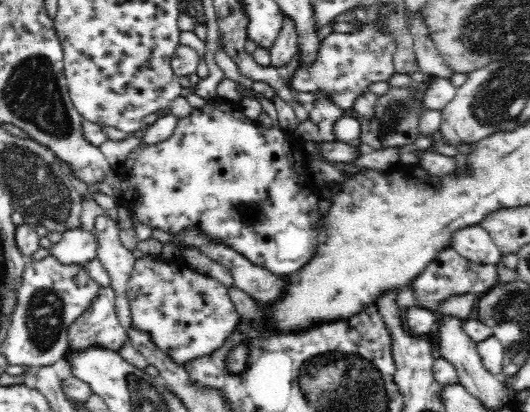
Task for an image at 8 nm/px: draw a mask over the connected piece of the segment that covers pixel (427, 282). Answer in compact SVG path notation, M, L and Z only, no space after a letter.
M449 246L437 253L435 260L419 276L414 278L412 286L414 286L418 306L430 312L435 312L438 310L439 303L446 298L459 296L459 294L480 296L491 290L498 282L496 265L471 262Z

